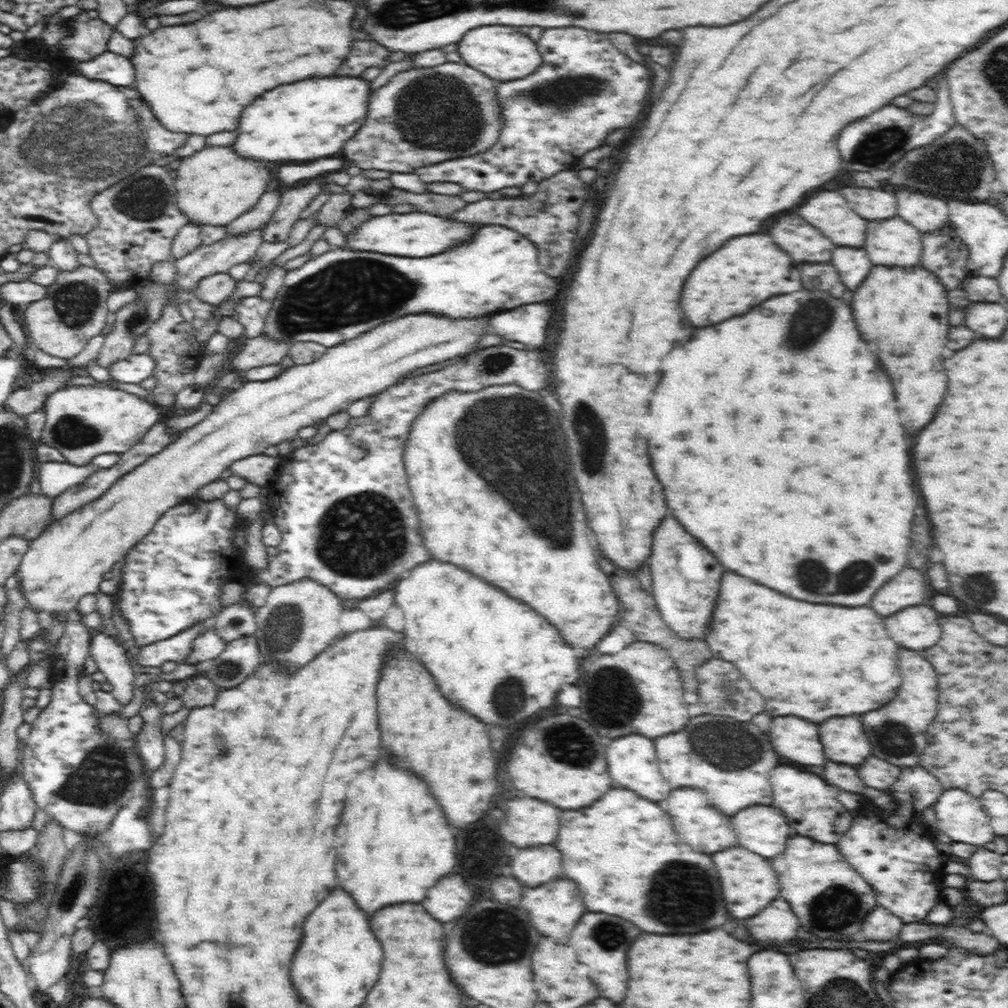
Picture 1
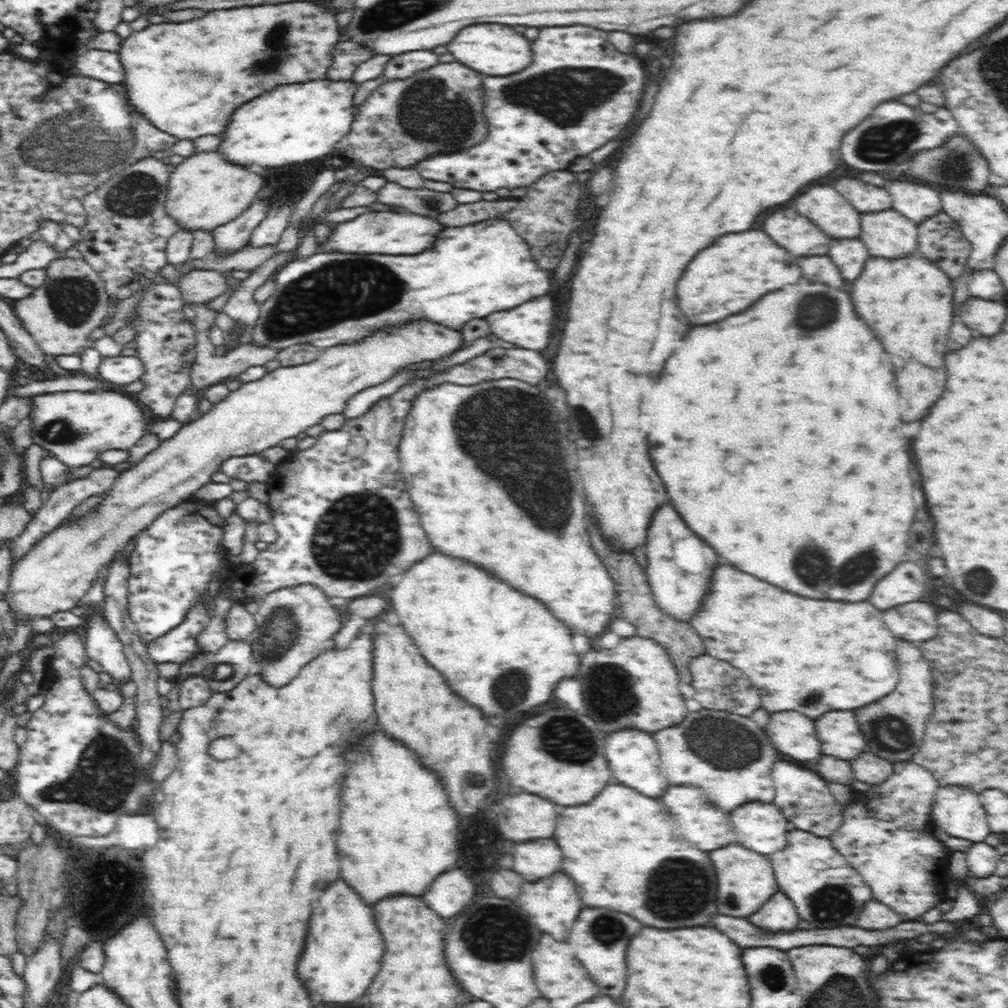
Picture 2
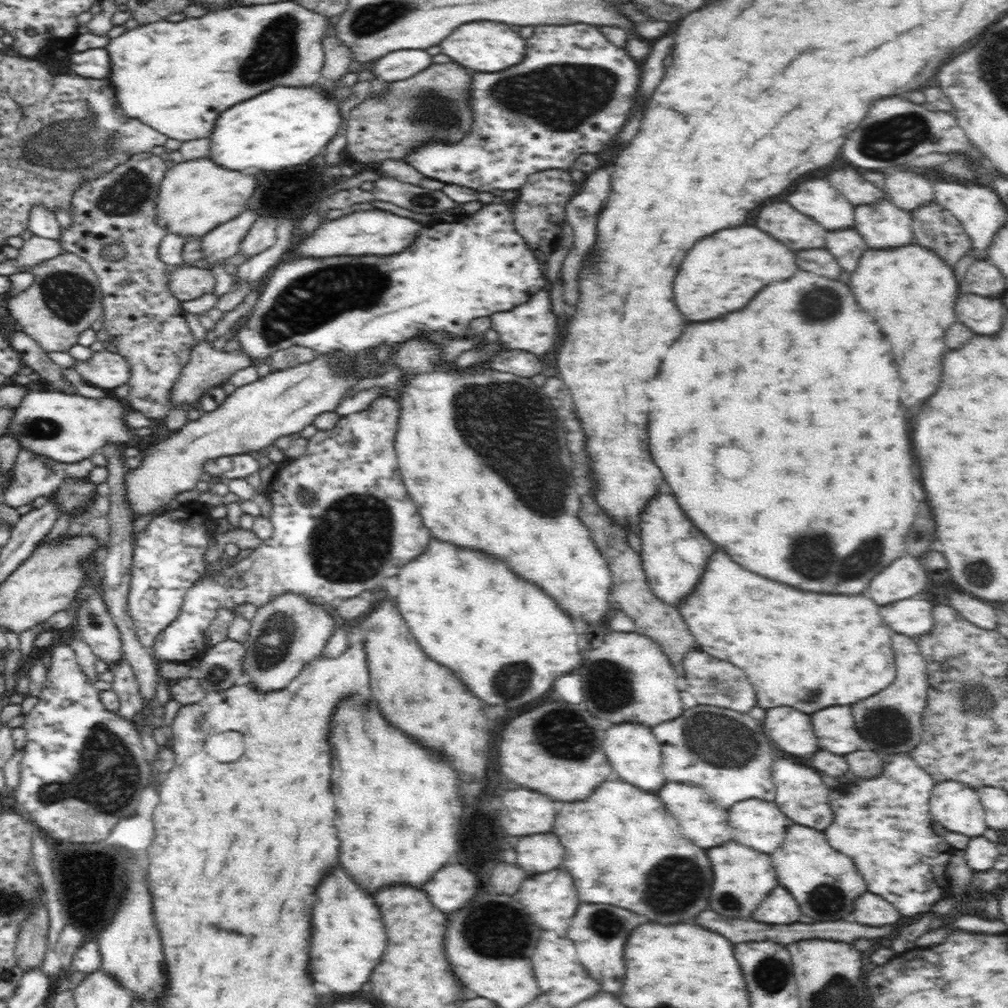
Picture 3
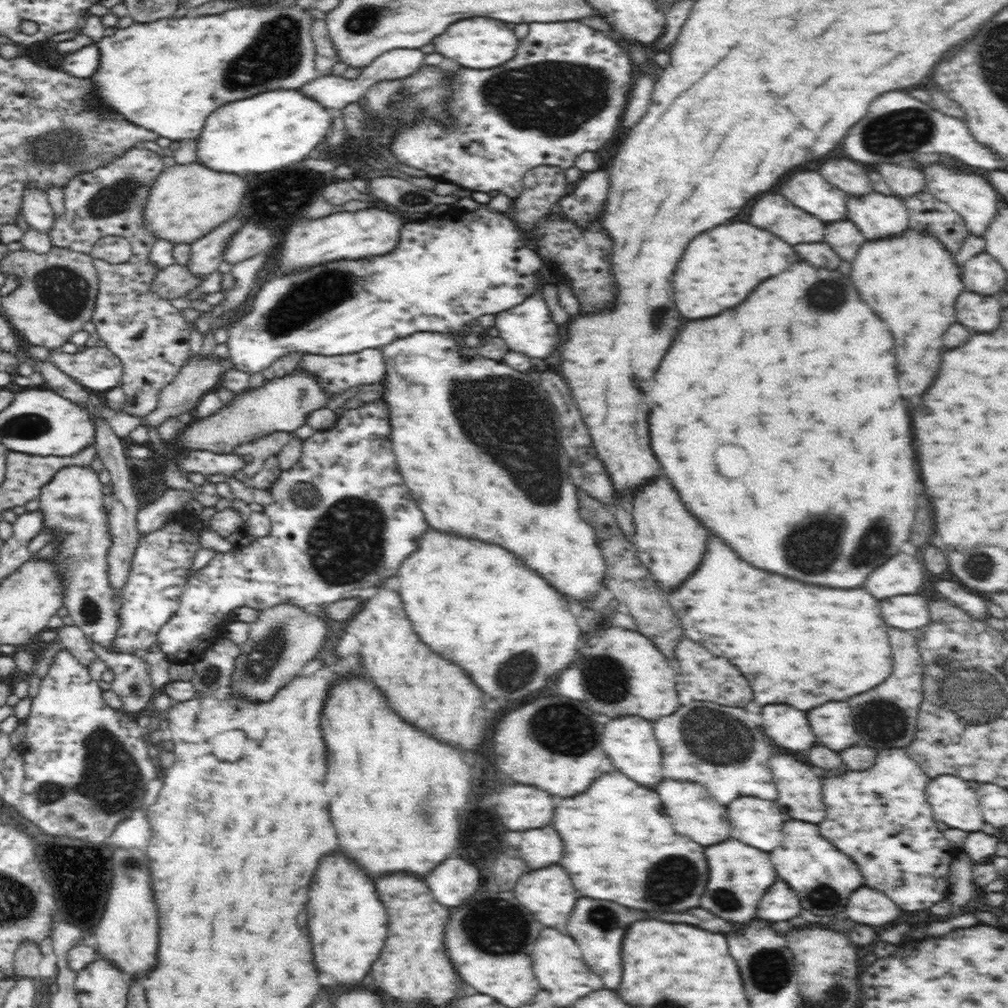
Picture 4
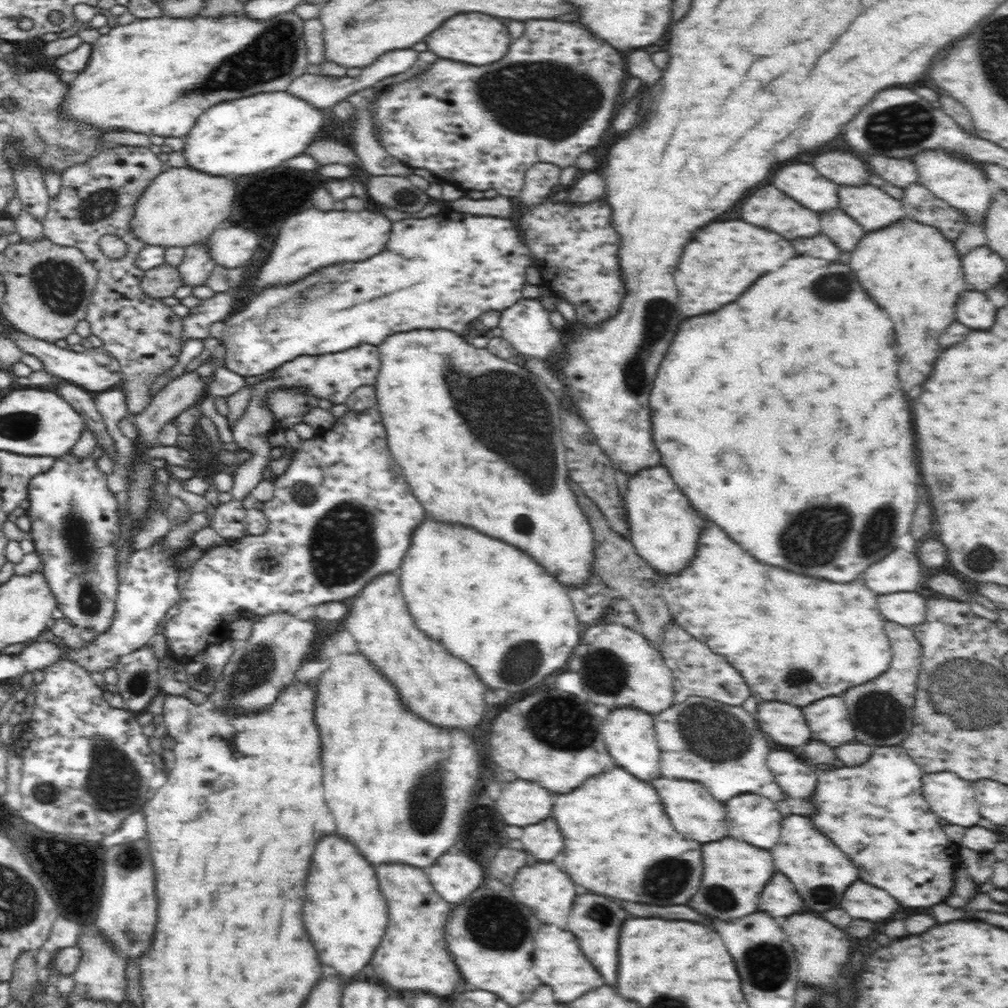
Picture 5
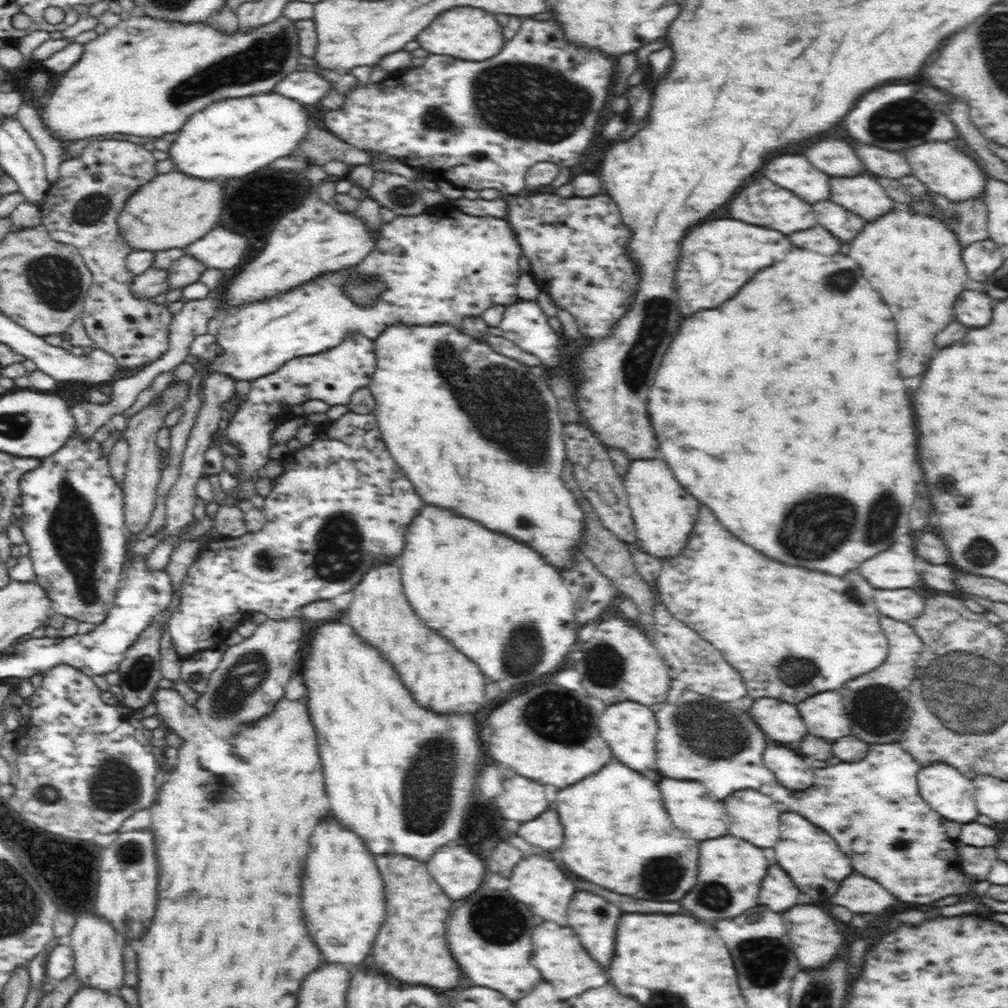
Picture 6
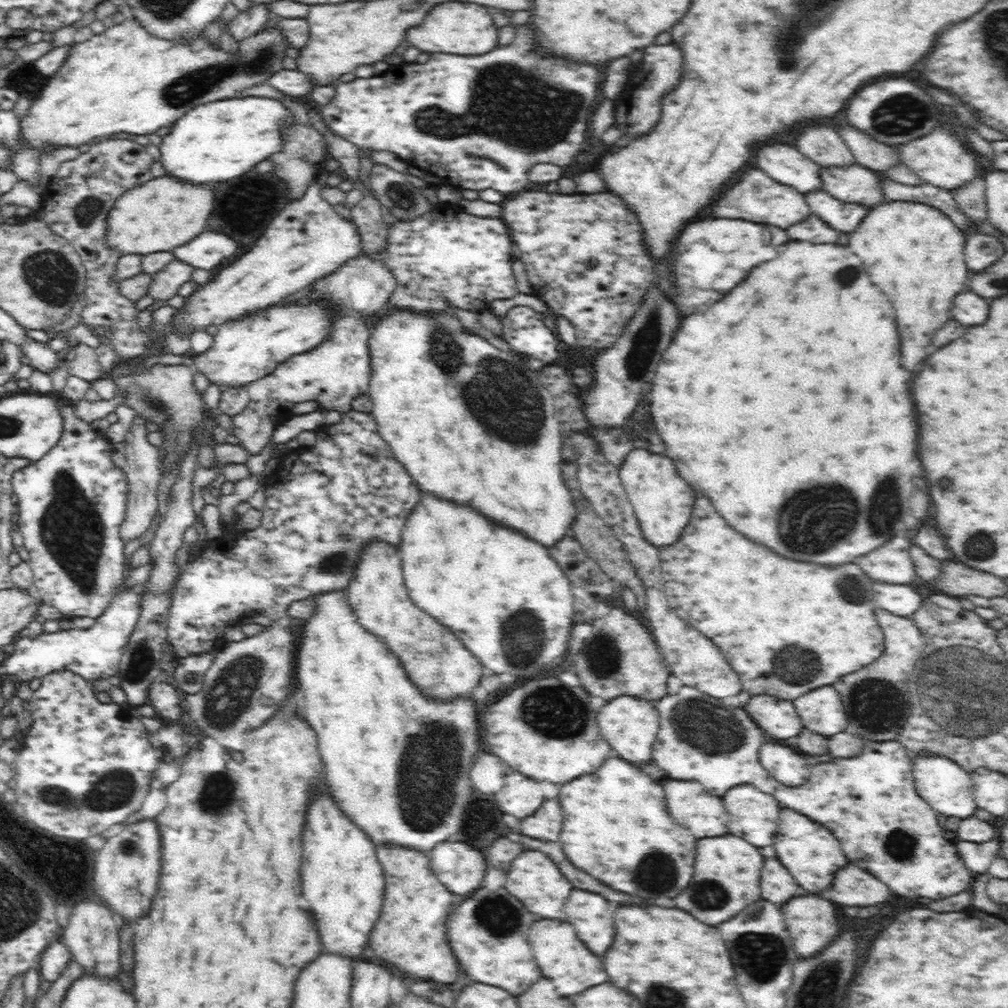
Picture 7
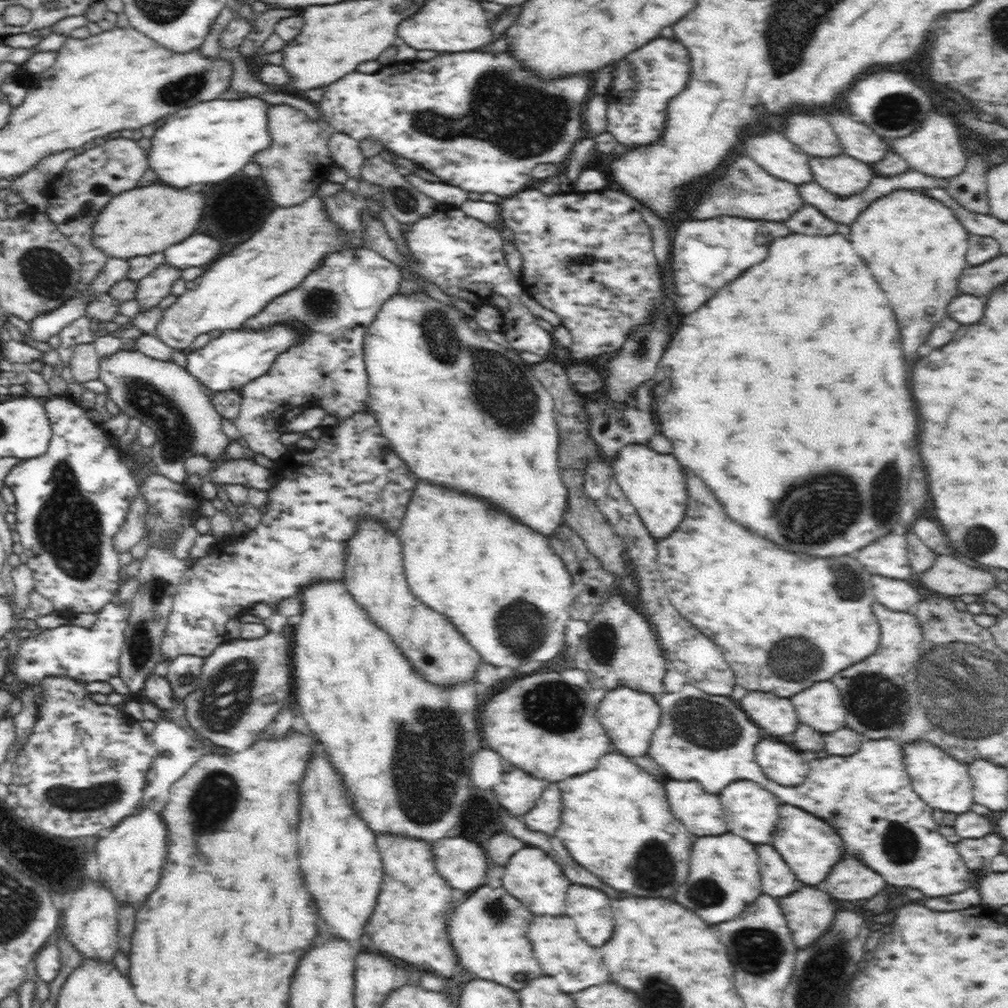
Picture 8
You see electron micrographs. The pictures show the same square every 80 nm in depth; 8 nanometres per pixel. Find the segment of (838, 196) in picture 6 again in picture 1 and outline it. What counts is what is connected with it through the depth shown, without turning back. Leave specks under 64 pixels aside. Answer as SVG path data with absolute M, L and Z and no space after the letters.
M900 215L882 221L867 221L864 249L874 265L902 266L909 269L920 263L921 233Z

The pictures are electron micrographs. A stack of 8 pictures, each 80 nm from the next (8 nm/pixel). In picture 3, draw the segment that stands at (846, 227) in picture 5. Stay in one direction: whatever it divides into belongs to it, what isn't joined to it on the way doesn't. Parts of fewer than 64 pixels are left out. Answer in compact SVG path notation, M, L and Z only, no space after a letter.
M850 226L843 230L826 230L825 239L825 248L833 254L841 268L854 272L862 252L867 248L863 236Z

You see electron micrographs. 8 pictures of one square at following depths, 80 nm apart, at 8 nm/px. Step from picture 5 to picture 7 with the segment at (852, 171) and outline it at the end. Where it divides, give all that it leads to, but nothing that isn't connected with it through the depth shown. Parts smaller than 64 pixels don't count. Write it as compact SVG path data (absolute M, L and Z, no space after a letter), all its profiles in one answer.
M821 124L802 125L800 138L794 142L800 153L818 166L854 165L853 152L837 132Z

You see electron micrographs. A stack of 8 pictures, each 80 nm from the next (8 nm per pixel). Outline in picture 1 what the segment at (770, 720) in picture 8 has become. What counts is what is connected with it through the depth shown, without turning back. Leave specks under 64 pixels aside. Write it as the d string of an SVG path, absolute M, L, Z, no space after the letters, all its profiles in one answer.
M772 715L768 732L774 750L778 754L784 754L784 758L796 764L824 766L826 755L816 724L802 718L780 718Z

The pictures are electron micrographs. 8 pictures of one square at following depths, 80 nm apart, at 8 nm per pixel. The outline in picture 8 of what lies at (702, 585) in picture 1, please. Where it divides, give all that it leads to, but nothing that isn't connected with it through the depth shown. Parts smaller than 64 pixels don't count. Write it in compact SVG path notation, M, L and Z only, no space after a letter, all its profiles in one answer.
M646 443L626 444L608 462L626 499L644 518L647 532L654 534L654 538L666 538L666 534L677 529L688 509L689 493L682 467L674 455L658 453Z

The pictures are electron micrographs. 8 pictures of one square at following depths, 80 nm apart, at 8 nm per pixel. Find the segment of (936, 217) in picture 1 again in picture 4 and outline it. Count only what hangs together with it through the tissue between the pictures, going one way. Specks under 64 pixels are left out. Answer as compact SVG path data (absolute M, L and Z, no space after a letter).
M882 163L876 166L881 178L892 189L894 196L908 200L922 190L927 190L925 174L921 170L902 164Z

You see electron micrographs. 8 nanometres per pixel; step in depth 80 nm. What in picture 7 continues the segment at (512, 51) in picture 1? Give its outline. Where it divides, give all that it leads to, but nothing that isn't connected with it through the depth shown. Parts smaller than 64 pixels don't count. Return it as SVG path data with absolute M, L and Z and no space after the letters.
M454 2L454 6L442 6L442 10L434 10L434 14L430 14L430 22L426 22L422 30L418 30L418 27L408 30L406 40L419 51L470 57L486 55L498 48L498 29L494 27L490 10L486 10L484 6Z

